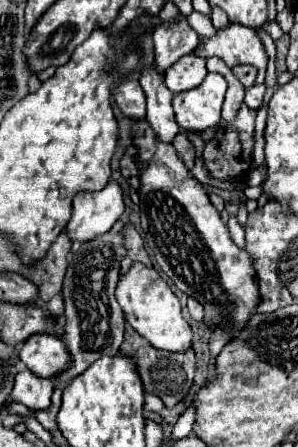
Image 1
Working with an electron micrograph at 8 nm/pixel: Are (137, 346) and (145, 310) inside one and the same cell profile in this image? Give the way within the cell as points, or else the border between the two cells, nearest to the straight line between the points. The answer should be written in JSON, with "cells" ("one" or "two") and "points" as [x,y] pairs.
{"cells":"two","points":[[125,321],[129,322],[129,325],[139,335],[142,335],[157,349],[185,352],[192,348]]}

